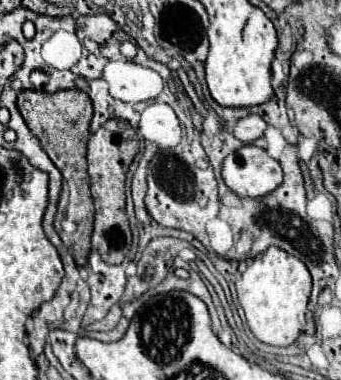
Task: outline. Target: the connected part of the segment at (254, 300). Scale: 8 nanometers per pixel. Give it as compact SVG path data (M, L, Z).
M269 247L265 253L247 260L247 268L235 281L239 305L245 311L245 319L253 335L277 347L291 345L305 329L305 311L311 295L311 275L307 267L287 251Z

